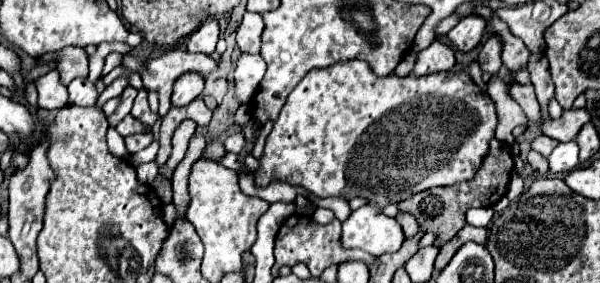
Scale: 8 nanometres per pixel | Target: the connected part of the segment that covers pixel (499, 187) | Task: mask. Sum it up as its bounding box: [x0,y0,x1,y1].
[398,139,514,247]

